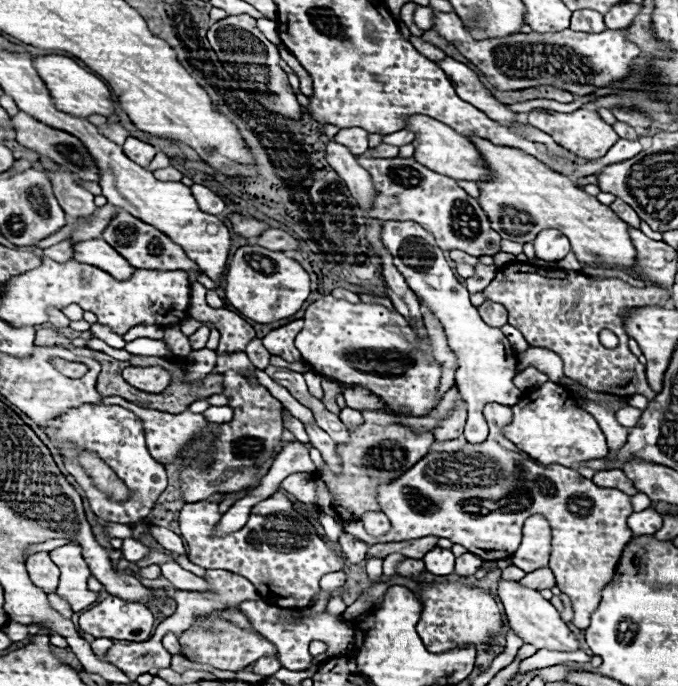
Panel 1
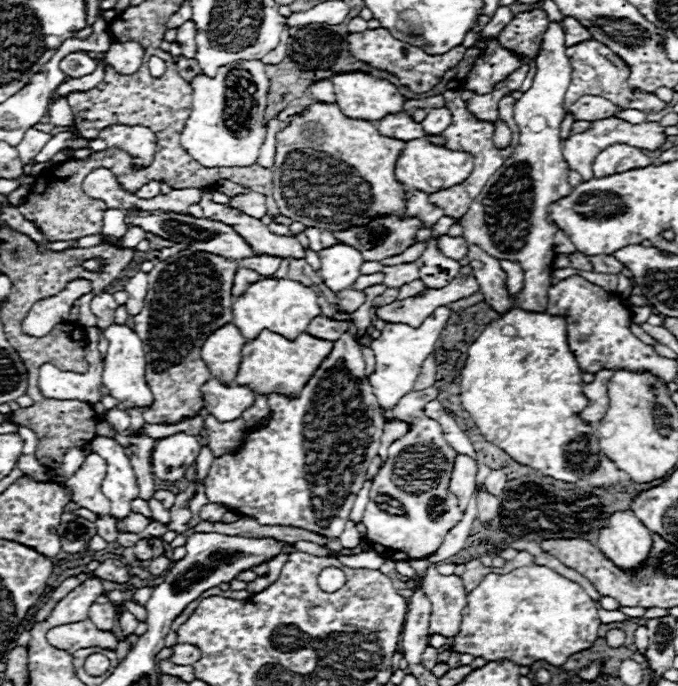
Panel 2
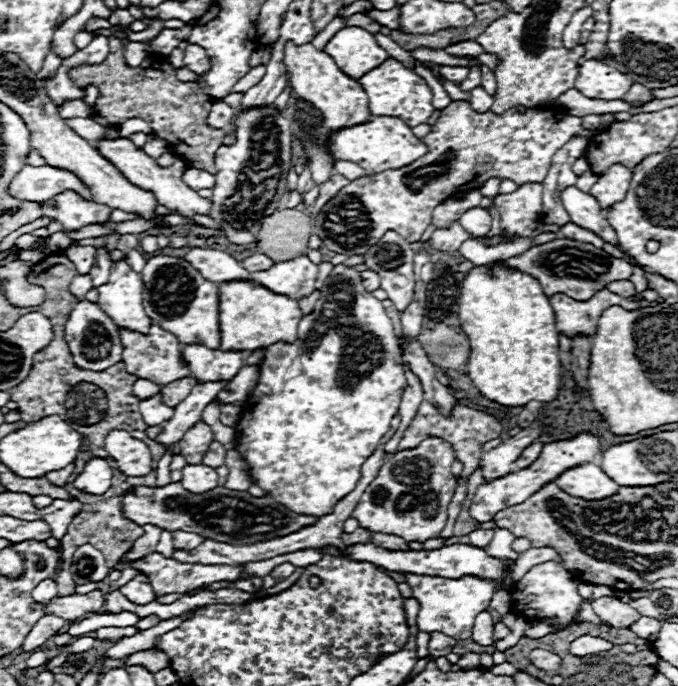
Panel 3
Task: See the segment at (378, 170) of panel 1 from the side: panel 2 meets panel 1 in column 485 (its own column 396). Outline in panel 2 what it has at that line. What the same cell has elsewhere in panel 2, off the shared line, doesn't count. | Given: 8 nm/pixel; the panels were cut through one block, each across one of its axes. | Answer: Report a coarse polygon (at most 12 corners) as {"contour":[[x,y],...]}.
{"contour":[[386,214],[334,232],[366,262],[416,244],[420,218]]}

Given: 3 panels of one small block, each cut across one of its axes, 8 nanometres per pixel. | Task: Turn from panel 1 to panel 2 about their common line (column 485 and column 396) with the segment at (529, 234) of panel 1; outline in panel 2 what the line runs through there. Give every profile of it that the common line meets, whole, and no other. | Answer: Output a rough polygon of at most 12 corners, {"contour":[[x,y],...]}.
{"contour":[[312,102],[276,134],[272,196],[330,232],[404,214],[404,142]]}

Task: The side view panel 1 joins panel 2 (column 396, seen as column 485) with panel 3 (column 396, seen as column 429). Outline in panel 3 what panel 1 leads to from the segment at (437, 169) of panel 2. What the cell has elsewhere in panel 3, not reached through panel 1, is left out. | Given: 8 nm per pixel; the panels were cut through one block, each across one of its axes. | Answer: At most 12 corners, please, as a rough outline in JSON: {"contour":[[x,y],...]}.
{"contour":[[396,116],[334,132],[328,152],[366,172],[402,168],[426,144]]}

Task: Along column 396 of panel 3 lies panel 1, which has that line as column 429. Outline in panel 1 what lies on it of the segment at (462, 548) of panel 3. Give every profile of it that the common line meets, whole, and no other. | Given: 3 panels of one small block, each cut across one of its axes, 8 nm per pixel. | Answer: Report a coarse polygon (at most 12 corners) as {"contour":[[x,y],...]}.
{"contour":[[432,548],[424,558],[426,570],[436,576],[454,572],[454,554]]}

